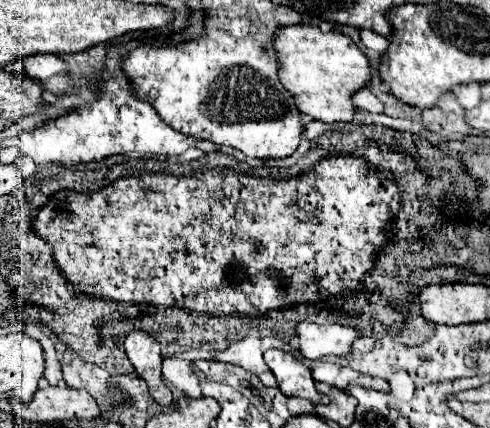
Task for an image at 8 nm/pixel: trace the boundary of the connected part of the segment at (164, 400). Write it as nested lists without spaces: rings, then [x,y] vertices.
[[[133,330],[125,338],[127,358],[131,360],[137,374],[147,382],[151,396],[161,406],[171,406],[171,390],[161,376],[161,346],[143,330]]]

